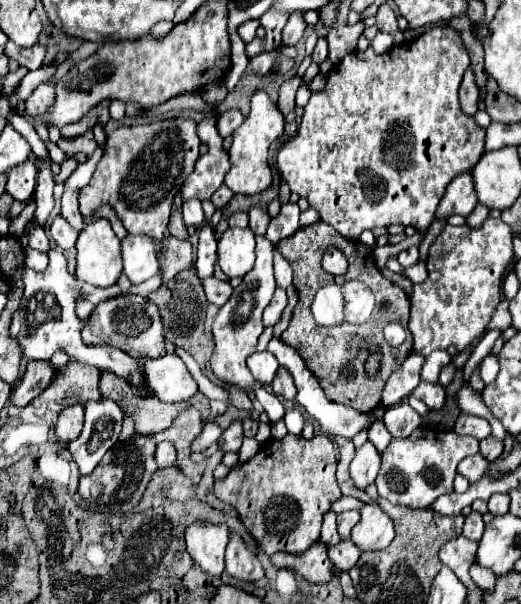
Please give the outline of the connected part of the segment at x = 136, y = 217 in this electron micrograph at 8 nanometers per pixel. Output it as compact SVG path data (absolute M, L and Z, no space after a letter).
M163 119L149 125L119 127L107 135L103 157L91 181L81 189L81 215L91 221L93 209L109 203L119 213L125 229L131 233L147 233L155 241L163 239L169 223L173 197L195 169L199 157L197 123L193 119Z

